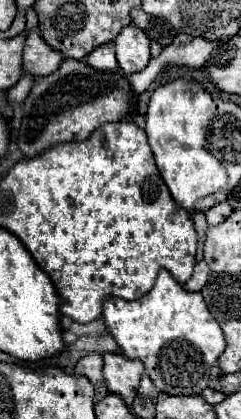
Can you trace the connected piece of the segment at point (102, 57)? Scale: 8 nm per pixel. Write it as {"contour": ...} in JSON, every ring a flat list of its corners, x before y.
{"contour":[[112,42,102,44,94,52,90,52,86,62,98,72,116,72,118,70,118,62,116,62,116,56,114,56,114,44]]}

